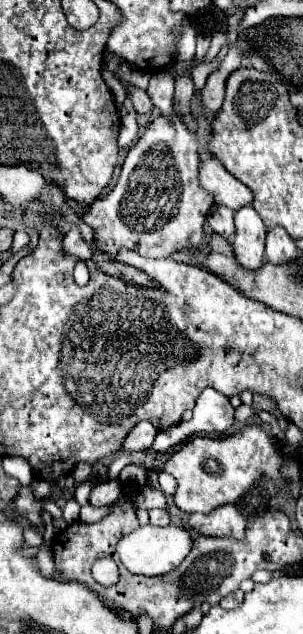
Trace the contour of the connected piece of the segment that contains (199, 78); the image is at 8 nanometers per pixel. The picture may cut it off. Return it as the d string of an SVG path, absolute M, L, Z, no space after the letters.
M222 52L218 54L218 58L216 60L212 60L212 62L208 62L208 64L200 64L200 66L194 66L192 68L192 78L194 78L194 84L198 86L198 88L202 88L204 86L204 82L206 82L206 76L210 74L210 70L212 68L216 68L216 64L218 64L218 60L222 58Z

